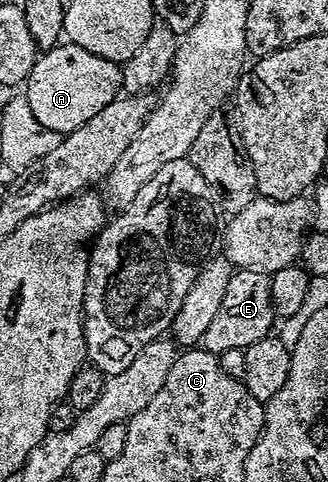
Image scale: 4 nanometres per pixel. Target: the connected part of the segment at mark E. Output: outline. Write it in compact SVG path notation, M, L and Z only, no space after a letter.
M247 268L234 271L228 282L228 291L224 294L224 302L220 302L220 310L216 310L208 330L204 330L201 347L208 352L221 354L224 350L246 349L252 346L252 342L260 342L260 338L271 335L276 324L276 313L272 302L270 279L265 272Z

